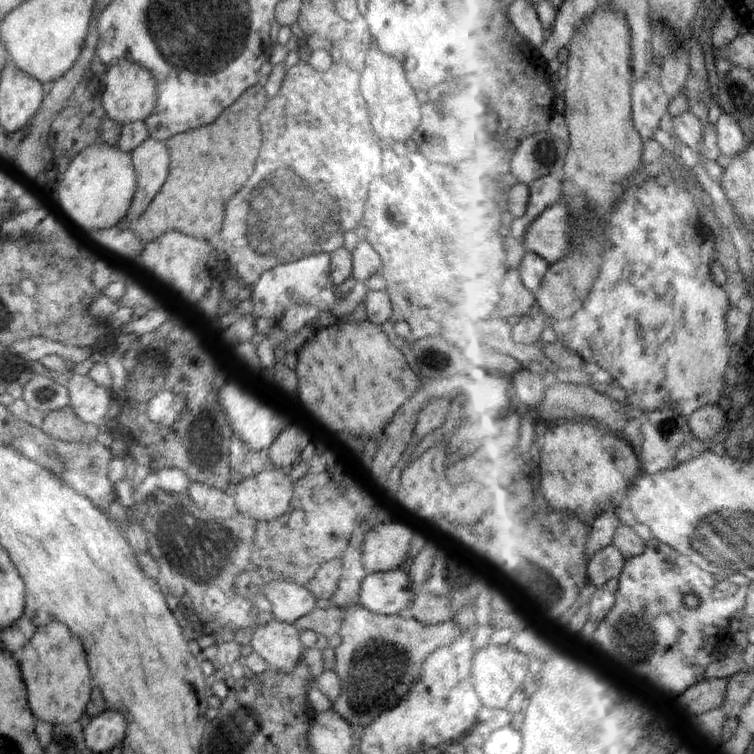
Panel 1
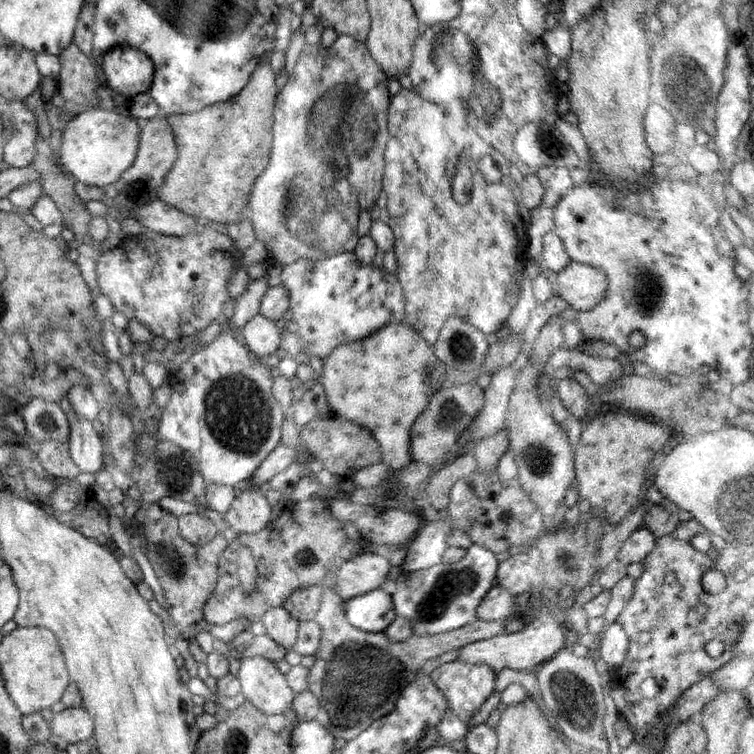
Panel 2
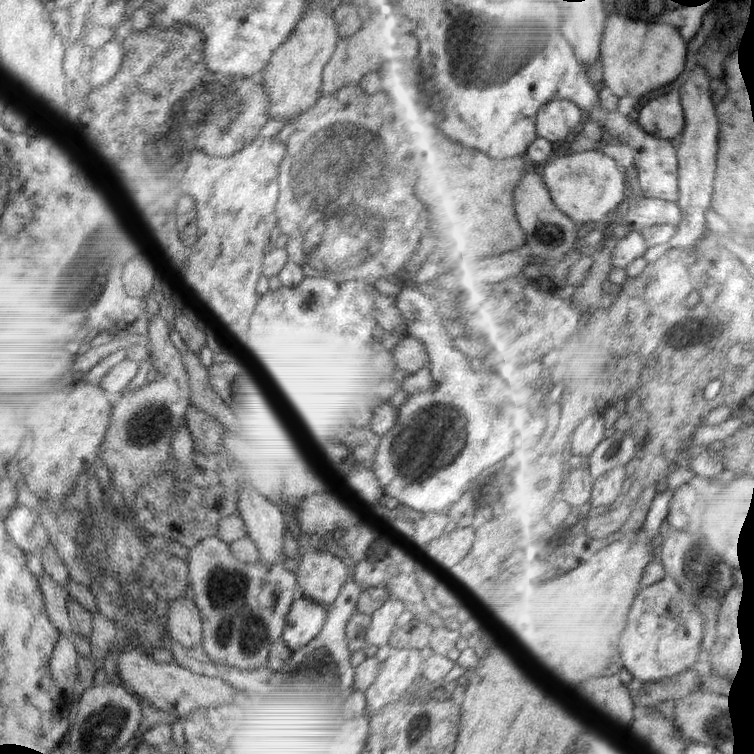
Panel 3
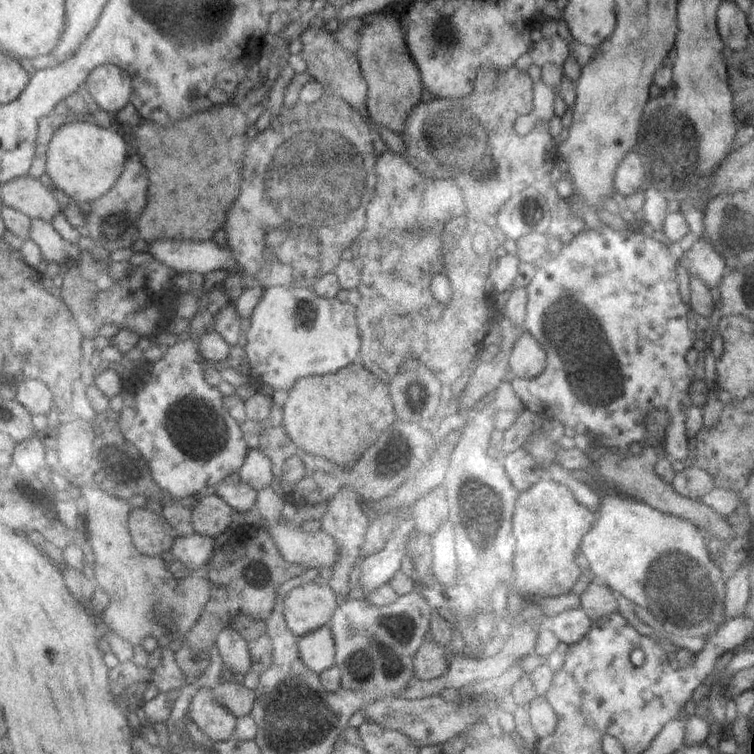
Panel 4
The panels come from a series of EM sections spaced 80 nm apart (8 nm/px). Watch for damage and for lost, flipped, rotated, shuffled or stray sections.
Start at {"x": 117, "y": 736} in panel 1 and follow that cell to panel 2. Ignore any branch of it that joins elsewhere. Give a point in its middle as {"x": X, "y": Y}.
{"x": 74, "y": 726}

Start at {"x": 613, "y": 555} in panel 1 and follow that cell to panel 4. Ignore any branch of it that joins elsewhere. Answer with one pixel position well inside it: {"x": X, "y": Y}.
{"x": 571, "y": 626}

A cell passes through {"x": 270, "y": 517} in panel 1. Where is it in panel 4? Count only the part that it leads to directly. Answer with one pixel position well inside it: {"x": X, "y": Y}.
{"x": 211, "y": 517}

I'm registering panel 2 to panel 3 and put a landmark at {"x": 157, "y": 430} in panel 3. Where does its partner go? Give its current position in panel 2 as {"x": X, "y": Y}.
{"x": 530, "y": 464}

